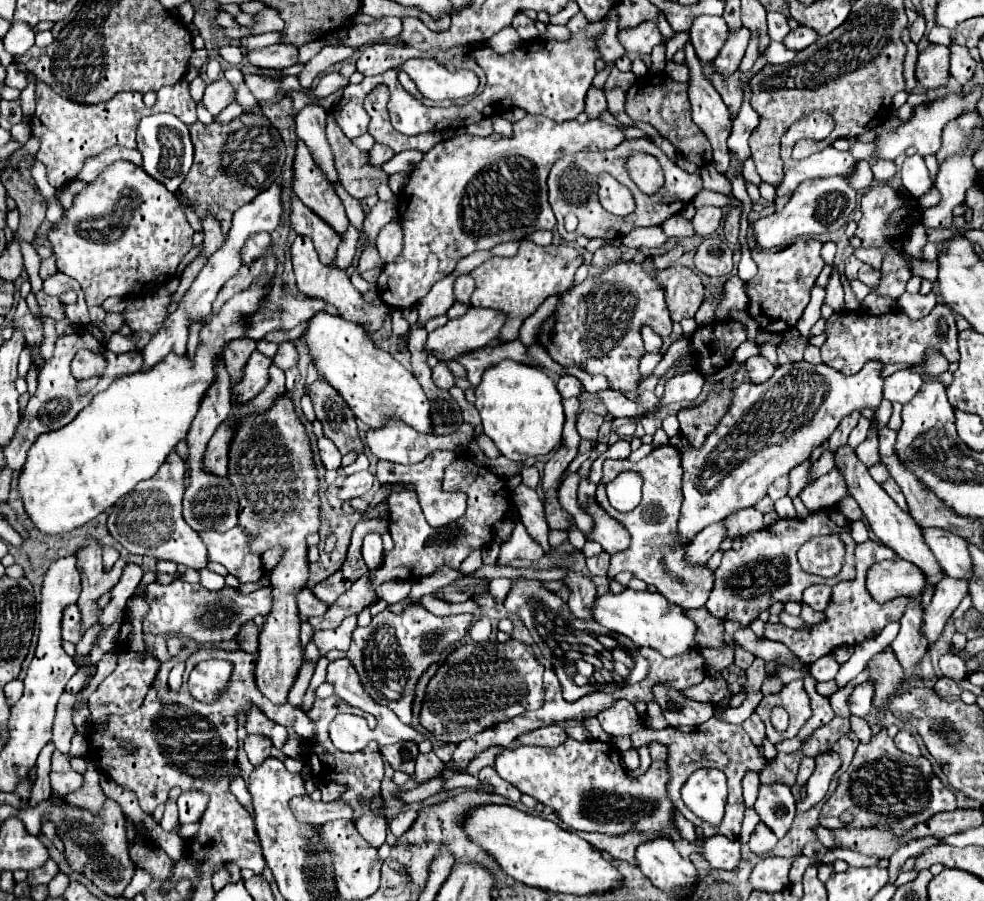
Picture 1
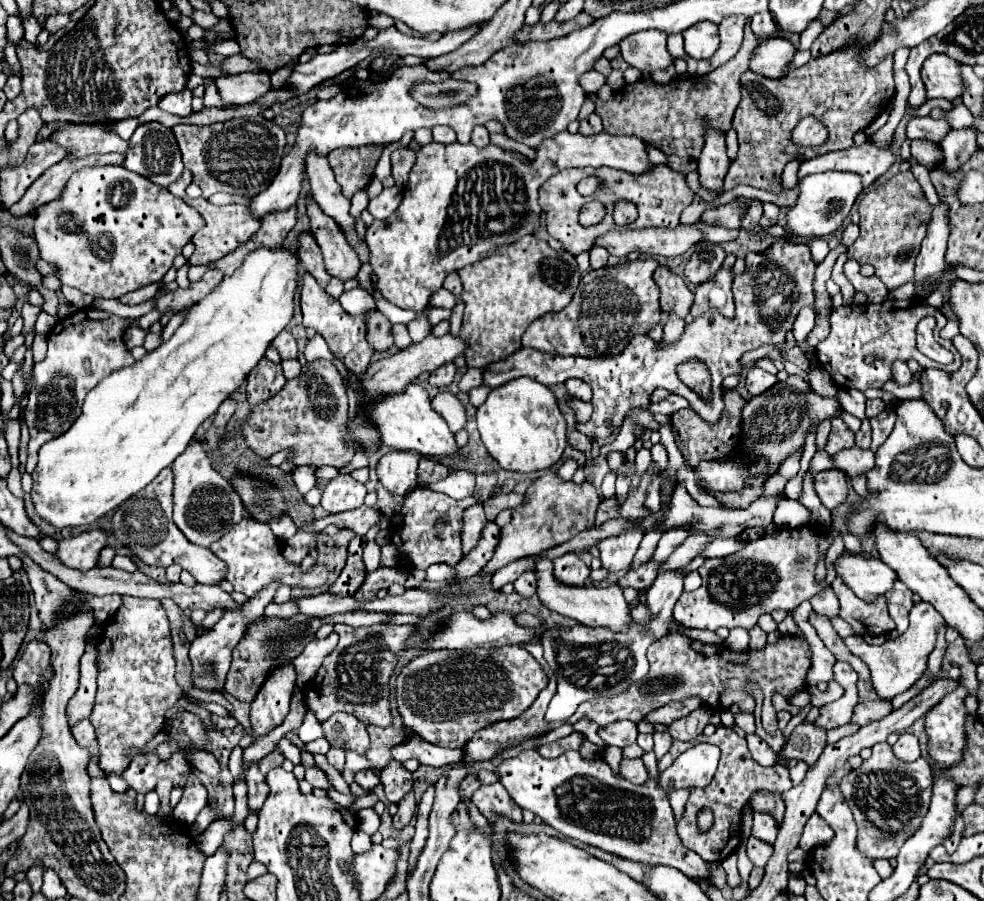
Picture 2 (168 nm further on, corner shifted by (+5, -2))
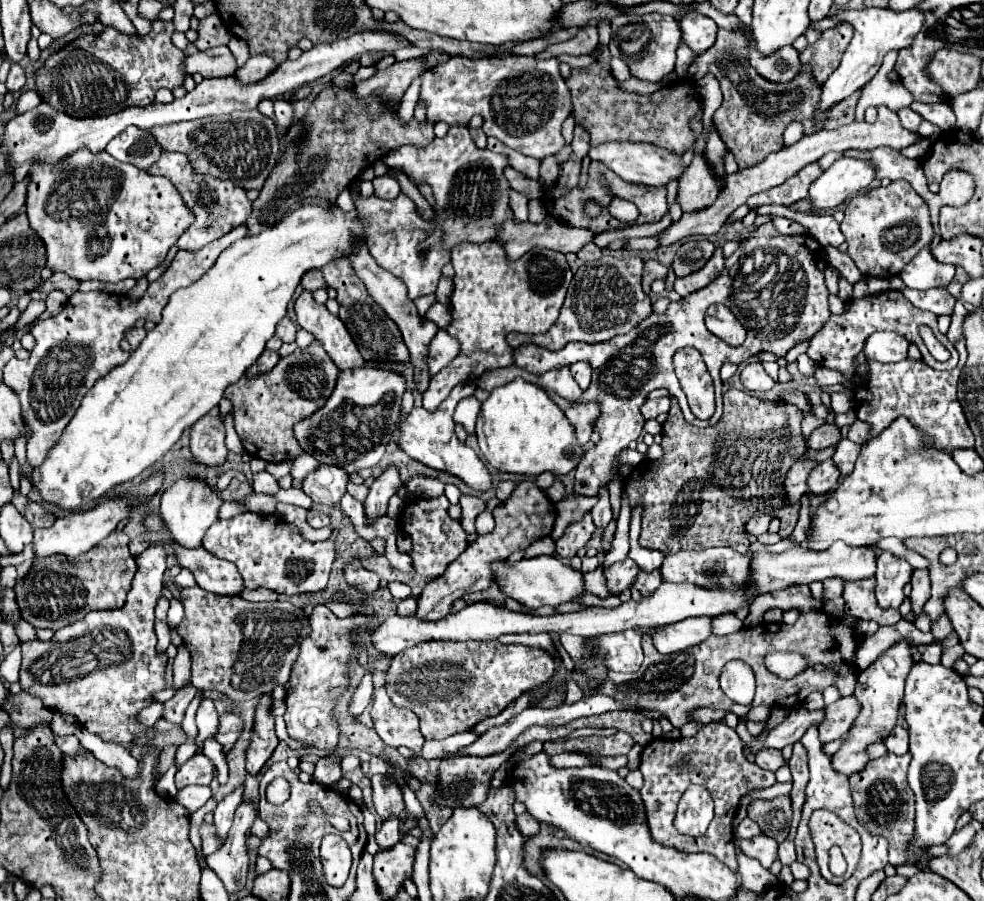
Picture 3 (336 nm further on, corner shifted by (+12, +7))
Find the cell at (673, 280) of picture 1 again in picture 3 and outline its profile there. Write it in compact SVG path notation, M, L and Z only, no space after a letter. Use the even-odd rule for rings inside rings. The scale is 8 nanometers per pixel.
M652 259L644 261L644 273L642 273L642 289L644 289L644 293L650 293L650 283L654 279L666 279L666 271L668 269L664 265L660 265L658 261L652 261Z

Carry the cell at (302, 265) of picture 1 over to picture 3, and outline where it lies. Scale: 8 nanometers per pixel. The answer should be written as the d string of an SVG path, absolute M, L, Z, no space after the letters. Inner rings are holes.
M302 291L294 309L300 327L316 337L338 369L346 371L364 365L364 359L344 323L332 315L326 305L314 303L310 291Z

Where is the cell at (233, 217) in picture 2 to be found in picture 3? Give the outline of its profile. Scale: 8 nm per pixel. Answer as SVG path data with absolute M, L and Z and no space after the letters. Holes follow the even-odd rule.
M162 153L162 159L158 159L158 163L154 167L148 169L154 175L164 175L168 177L174 187L178 189L178 193L182 195L182 201L186 203L186 207L190 207L196 215L194 223L182 233L182 237L176 241L178 249L188 249L188 251L196 251L200 247L204 247L210 241L216 241L218 237L226 235L228 231L232 231L234 227L242 225L250 211L252 211L252 203L246 197L246 191L230 181L224 179L214 179L210 175L194 175L194 169L190 167L190 161L186 159L186 155L182 153ZM200 199L212 199L210 203L202 203Z

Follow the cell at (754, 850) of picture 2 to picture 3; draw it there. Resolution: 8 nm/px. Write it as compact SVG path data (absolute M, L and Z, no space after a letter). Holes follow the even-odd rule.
M734 835L734 843L746 857L758 859L766 869L770 869L770 865L778 857L778 843L766 835L758 835L754 839L740 839L738 835Z

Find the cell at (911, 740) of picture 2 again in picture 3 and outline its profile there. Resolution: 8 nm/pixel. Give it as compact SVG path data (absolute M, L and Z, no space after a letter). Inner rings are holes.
M896 725L894 731L892 731L892 735L884 743L886 743L886 747L888 747L890 753L904 755L904 753L908 753L908 731L904 727Z

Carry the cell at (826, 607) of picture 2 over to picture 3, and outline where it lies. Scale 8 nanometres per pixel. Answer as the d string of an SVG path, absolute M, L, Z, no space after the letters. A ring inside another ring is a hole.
M832 577L832 579L826 579L824 581L824 599L836 599L842 595L842 587L844 587L844 579L838 579L838 577Z

